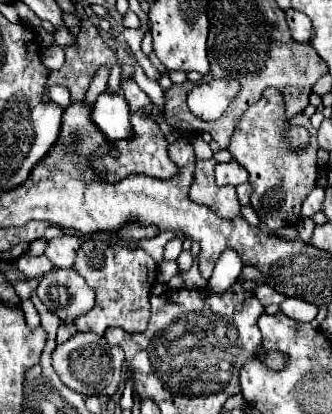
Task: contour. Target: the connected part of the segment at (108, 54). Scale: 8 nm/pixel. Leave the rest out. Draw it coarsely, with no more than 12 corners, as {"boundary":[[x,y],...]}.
{"boundary":[[88,18],[66,48],[58,84],[80,102],[98,68],[116,52]]}

